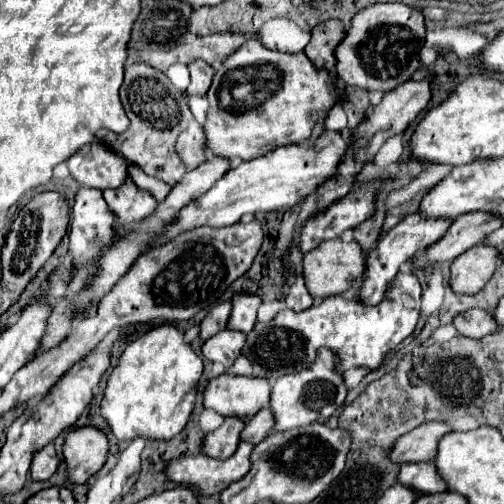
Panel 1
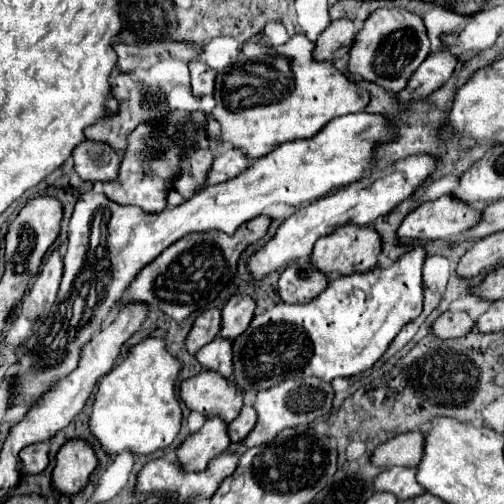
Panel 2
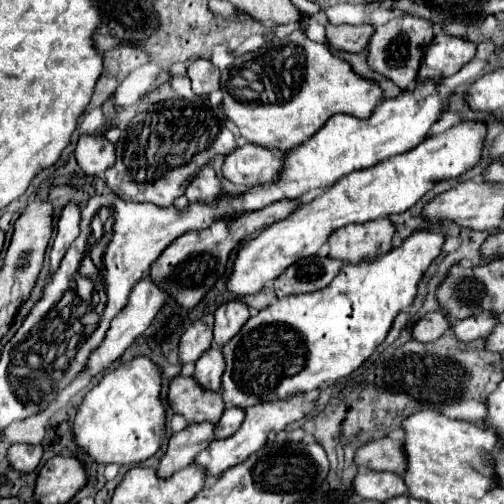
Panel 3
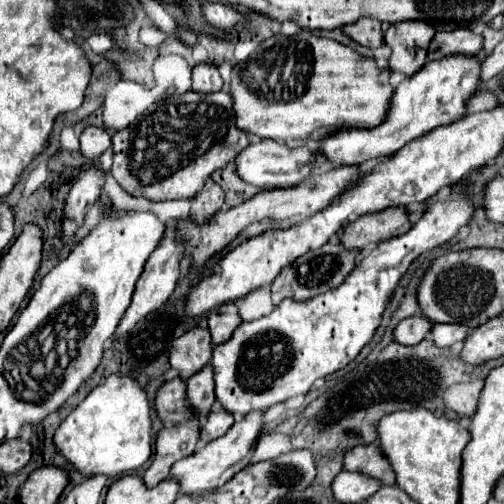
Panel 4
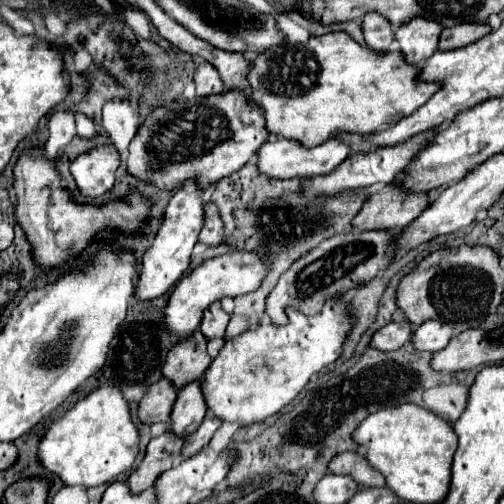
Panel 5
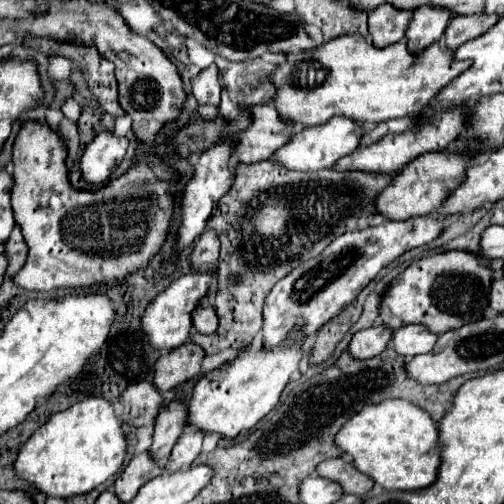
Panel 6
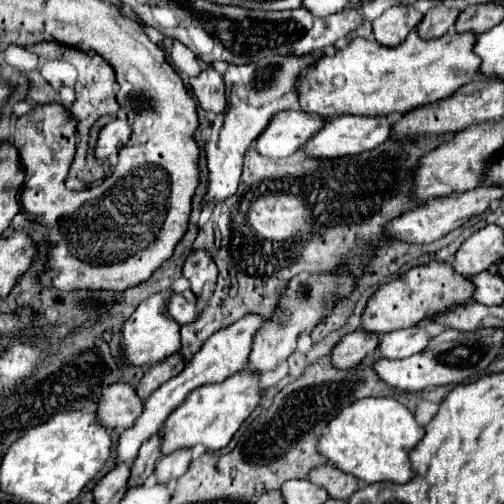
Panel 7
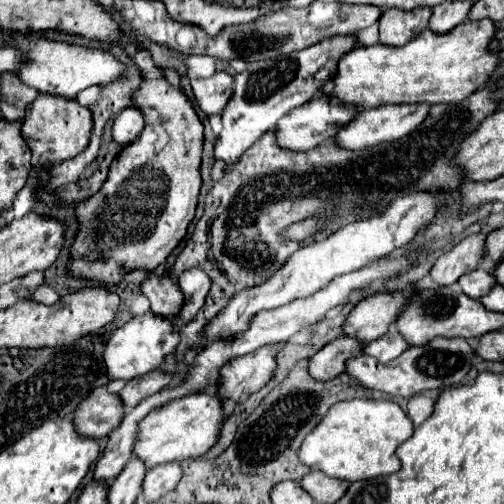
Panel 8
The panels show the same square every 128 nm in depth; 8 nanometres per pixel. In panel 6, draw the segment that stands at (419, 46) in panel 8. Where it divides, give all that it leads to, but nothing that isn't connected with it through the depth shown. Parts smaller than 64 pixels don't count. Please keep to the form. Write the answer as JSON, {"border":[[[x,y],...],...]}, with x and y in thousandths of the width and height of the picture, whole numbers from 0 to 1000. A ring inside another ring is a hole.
{"border":[[[683,67],[619,95],[615,103],[571,103],[563,115],[567,119],[552,127],[540,147],[540,167],[548,167],[548,198],[540,202],[563,242],[599,250],[635,250],[659,230],[687,230],[706,246],[754,246],[802,230],[825,238],[841,210],[849,210],[849,202],[893,159],[933,135],[933,119],[901,119],[901,103],[881,103],[869,87],[857,87],[833,111],[817,111],[802,79],[754,99],[714,67]]]}

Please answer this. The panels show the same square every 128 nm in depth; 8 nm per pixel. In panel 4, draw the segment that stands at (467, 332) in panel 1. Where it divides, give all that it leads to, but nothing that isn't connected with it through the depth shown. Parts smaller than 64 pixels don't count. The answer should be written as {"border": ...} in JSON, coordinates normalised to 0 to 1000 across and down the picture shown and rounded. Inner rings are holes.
{"border":[[[829,623],[829,627],[813,627],[806,635],[798,635],[786,655],[782,655],[782,675],[794,683],[833,683],[857,655],[857,635],[849,635],[845,627]]]}

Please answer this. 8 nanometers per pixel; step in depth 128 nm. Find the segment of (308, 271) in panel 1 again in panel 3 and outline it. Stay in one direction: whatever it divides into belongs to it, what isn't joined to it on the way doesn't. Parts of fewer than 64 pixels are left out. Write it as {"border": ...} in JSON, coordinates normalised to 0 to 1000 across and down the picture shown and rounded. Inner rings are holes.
{"border":[[[770,433],[738,437],[730,444],[690,444],[651,472],[655,508],[687,524],[714,524],[766,504],[778,492],[782,448]]]}

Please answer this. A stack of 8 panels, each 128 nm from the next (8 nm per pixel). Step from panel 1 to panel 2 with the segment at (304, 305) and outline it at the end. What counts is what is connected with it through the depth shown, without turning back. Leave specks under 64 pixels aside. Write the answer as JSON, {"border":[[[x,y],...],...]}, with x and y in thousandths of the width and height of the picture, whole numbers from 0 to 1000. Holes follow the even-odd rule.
{"border":[[[579,524],[556,548],[556,591],[567,603],[607,603],[611,595],[623,595],[647,571],[647,563],[647,548],[619,524]]]}

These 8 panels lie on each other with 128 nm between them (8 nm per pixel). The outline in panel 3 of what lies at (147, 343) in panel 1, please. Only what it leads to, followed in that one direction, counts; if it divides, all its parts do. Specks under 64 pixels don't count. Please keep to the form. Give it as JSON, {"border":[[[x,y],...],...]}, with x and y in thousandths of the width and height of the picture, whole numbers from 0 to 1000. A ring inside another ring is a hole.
{"border":[[[270,706],[214,738],[171,782],[151,821],[147,865],[155,885],[198,921],[270,921],[306,905],[321,885],[317,861],[329,853],[329,806],[317,774],[321,734],[294,706]]]}

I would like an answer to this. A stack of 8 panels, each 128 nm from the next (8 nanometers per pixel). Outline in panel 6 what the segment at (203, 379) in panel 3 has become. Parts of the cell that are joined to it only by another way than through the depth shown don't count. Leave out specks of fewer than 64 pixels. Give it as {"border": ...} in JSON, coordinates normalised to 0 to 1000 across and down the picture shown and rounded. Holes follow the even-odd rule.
{"border":[[[349,790],[325,813],[317,813],[306,849],[306,877],[298,889],[306,913],[325,917],[337,905],[337,893],[345,889],[361,853],[373,845],[365,841],[365,833],[373,833],[373,790]]]}

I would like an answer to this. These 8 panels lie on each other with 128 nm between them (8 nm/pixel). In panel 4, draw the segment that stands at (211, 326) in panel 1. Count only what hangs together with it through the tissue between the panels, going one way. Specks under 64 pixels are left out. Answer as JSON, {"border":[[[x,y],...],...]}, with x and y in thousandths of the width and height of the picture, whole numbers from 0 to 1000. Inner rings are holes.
{"border":[[[405,643],[385,647],[365,667],[349,671],[341,683],[337,726],[349,730],[365,754],[373,754],[385,738],[393,738],[417,714],[421,714],[417,659]]]}

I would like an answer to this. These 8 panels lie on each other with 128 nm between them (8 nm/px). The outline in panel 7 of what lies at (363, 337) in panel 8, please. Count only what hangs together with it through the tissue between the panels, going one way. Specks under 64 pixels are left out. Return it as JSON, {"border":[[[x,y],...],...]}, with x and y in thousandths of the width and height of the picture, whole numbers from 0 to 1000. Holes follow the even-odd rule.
{"border":[[[857,516],[841,528],[813,532],[806,544],[754,567],[750,579],[730,595],[718,623],[718,651],[742,663],[813,651],[841,635],[857,635],[865,619],[881,619],[881,611],[893,611],[893,603],[929,603],[937,595],[937,552],[913,548],[889,520]]]}

